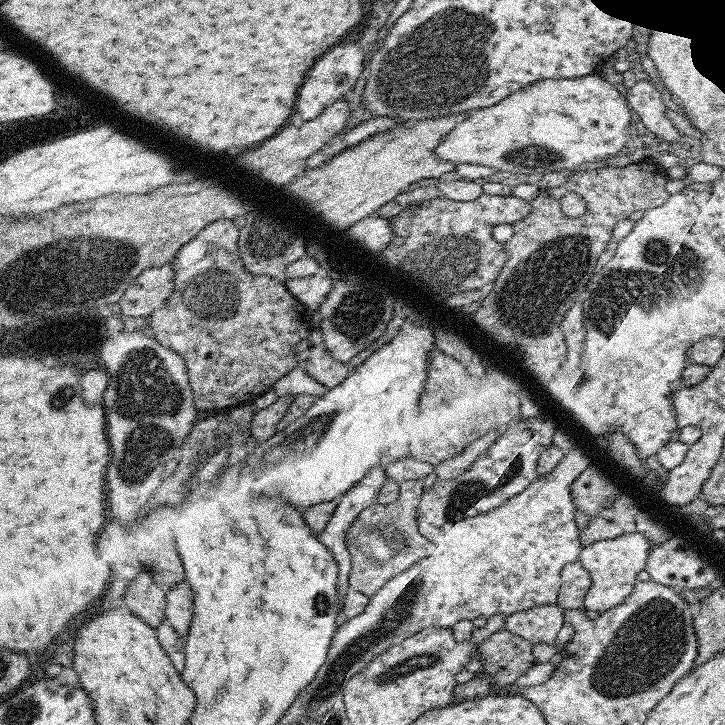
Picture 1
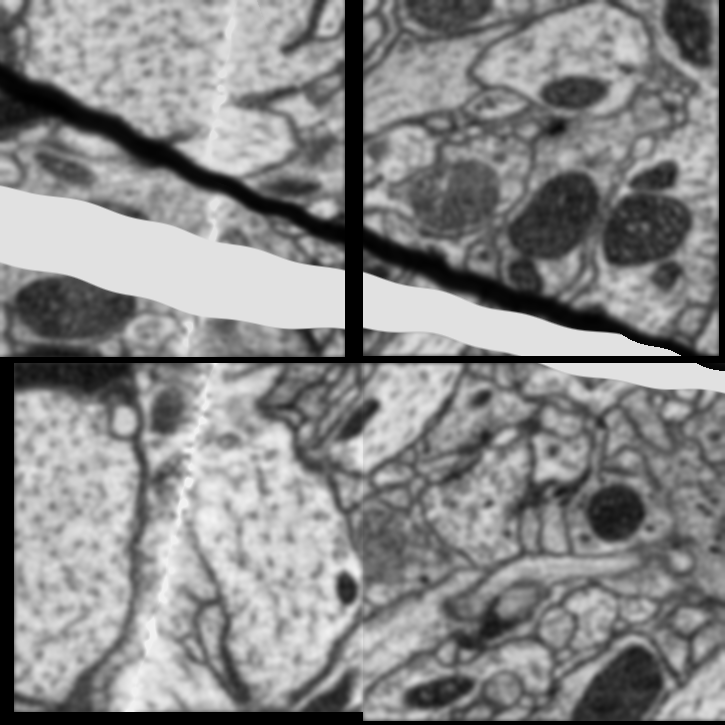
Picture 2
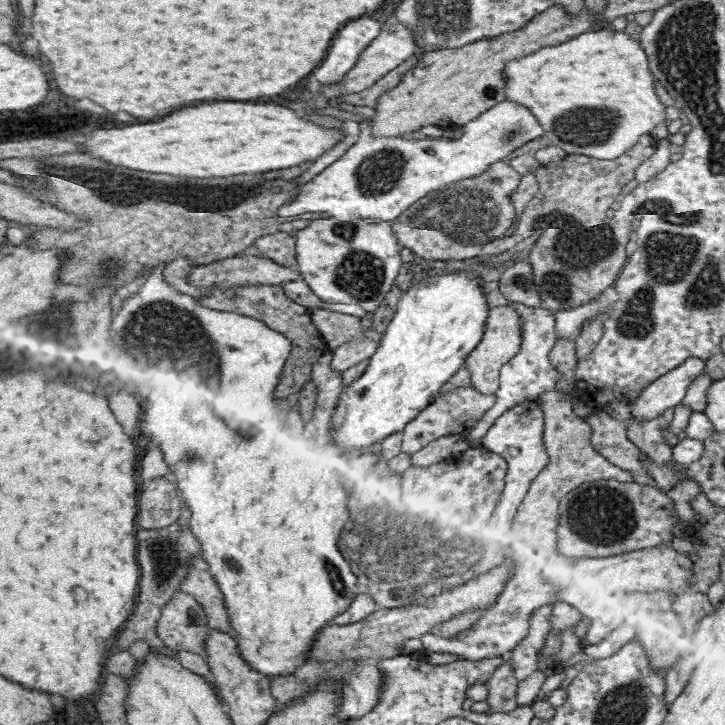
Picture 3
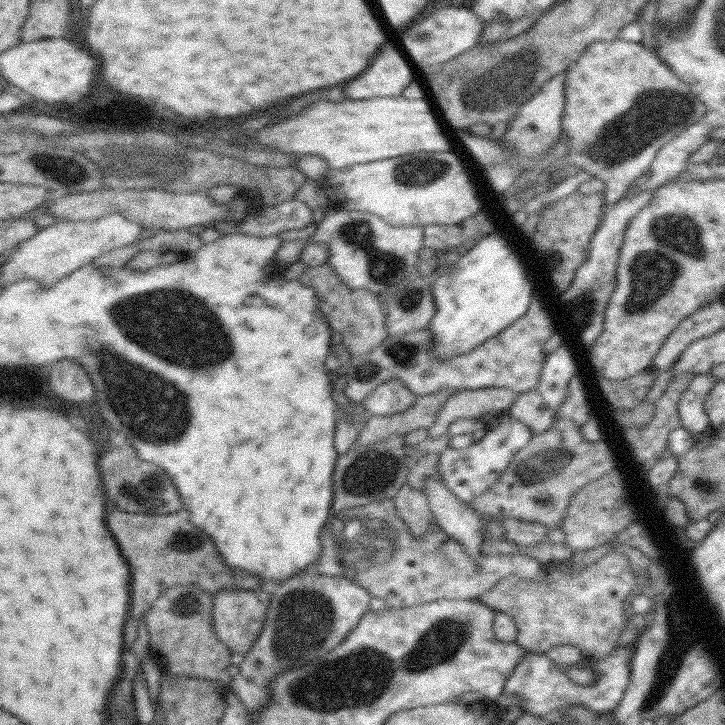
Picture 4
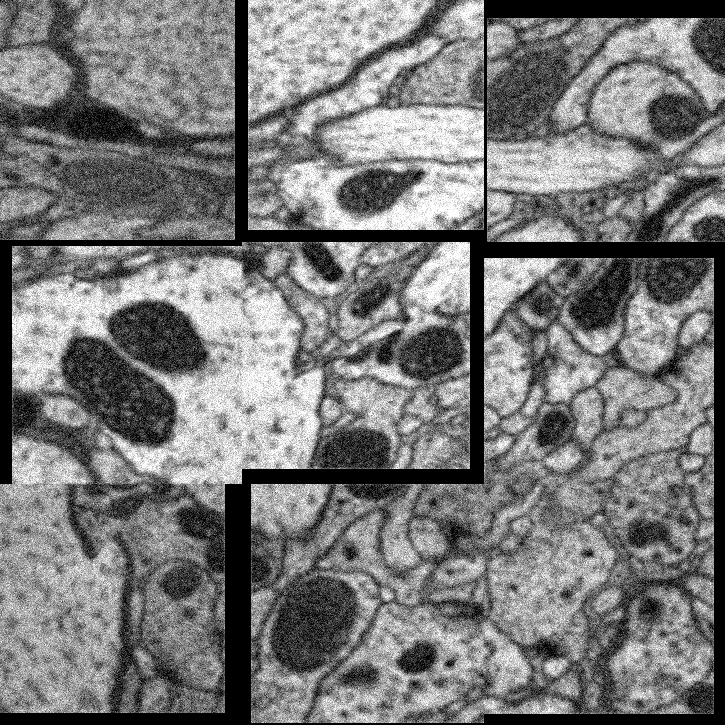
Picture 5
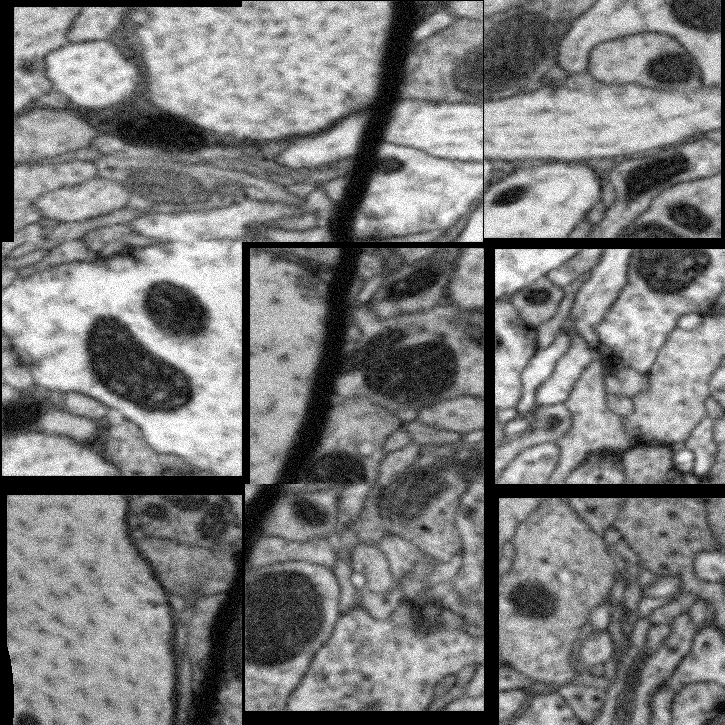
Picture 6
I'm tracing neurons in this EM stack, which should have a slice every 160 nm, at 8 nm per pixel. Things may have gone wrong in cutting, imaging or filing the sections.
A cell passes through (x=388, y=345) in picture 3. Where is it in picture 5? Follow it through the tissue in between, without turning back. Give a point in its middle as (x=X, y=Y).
(x=496, y=271)

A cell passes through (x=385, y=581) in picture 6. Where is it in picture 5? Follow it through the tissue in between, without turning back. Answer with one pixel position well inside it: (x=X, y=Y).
(x=402, y=555)

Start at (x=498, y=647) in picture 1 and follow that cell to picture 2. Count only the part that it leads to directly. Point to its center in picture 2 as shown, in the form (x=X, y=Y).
(x=506, y=690)

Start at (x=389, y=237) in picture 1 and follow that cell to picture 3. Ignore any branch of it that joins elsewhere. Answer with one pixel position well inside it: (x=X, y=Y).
(x=379, y=178)

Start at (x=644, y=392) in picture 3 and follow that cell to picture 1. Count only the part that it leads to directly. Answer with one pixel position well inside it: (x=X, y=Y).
(x=510, y=560)

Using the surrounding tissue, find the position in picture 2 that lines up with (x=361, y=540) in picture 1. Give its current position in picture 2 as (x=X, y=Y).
(x=370, y=546)

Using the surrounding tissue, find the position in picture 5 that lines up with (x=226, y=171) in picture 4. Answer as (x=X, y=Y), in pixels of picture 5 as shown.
(x=190, y=187)

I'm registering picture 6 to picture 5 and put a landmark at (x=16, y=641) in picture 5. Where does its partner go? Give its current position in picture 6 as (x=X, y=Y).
(x=49, y=681)

